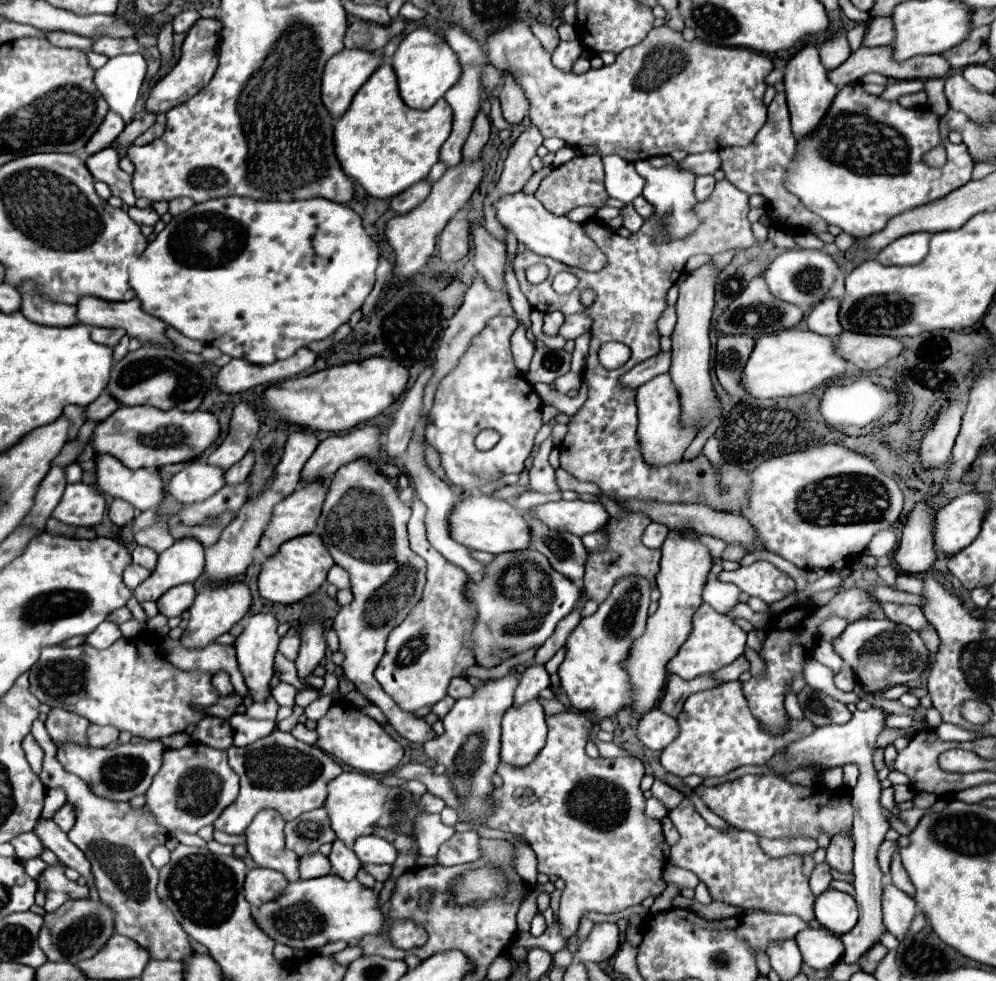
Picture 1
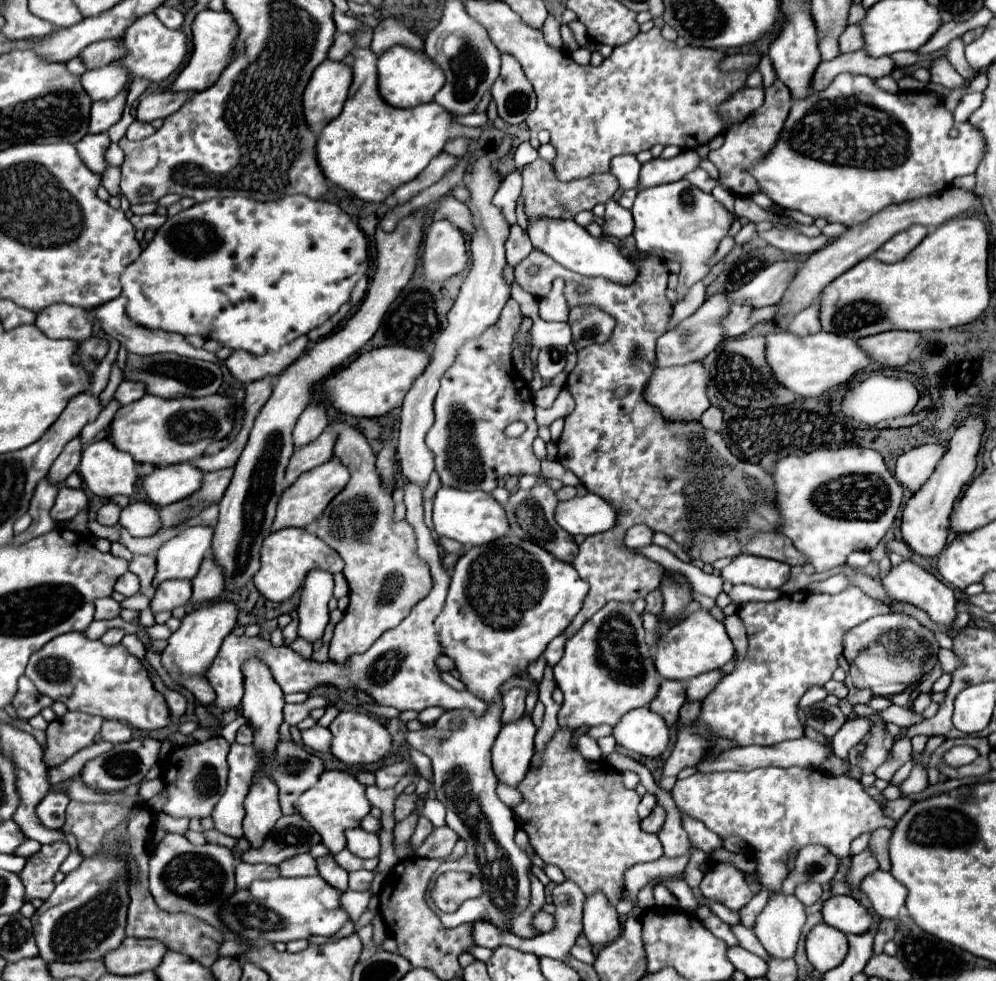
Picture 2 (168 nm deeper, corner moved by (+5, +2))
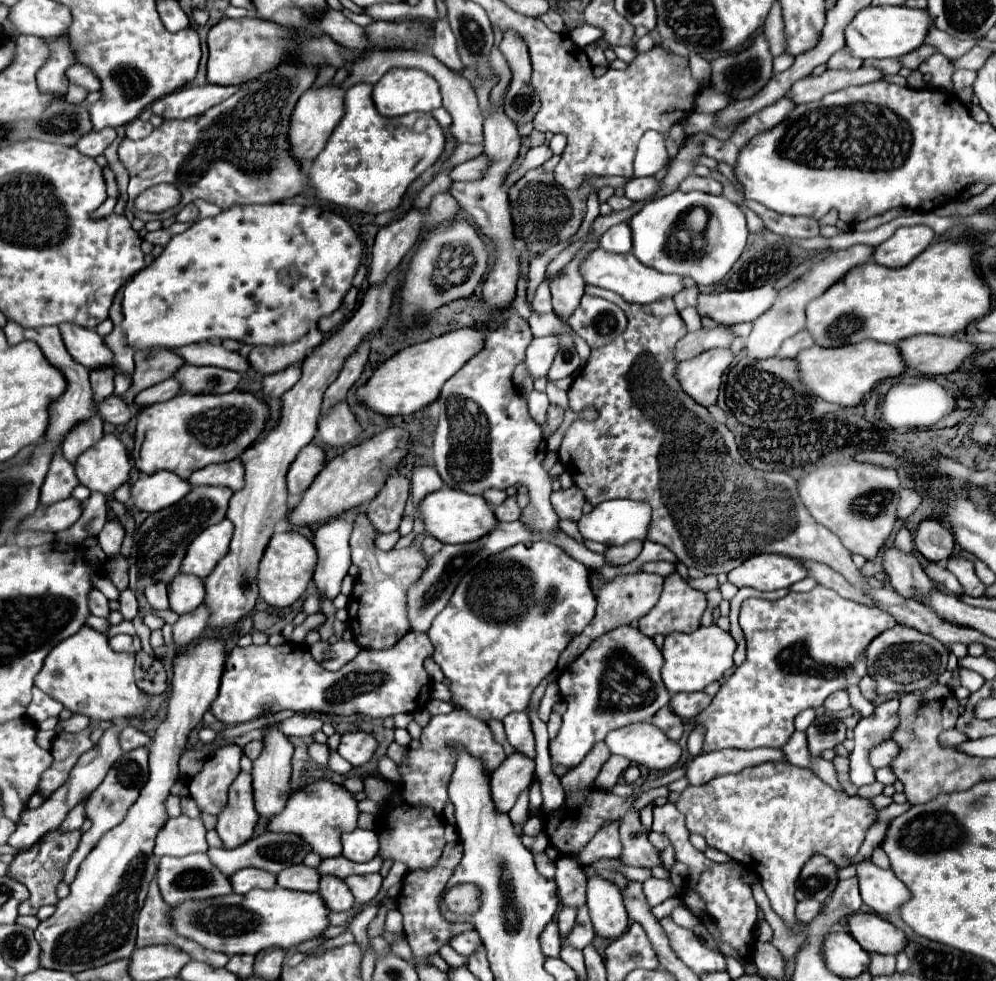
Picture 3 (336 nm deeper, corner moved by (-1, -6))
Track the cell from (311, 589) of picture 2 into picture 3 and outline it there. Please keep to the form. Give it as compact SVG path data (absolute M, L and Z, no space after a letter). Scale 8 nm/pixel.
M342 515L338 519L330 519L314 533L314 545L318 549L318 565L314 571L314 585L318 589L318 597L336 599L340 595L342 579L350 567L350 531L352 531L352 515Z

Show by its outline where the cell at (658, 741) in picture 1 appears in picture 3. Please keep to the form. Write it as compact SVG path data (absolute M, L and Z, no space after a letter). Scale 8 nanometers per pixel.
M646 721L616 729L608 733L604 741L610 753L622 755L648 769L670 769L682 755L678 743L670 741L656 725Z

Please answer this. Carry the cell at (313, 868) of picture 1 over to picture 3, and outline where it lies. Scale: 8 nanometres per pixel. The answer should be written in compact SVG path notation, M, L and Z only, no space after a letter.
M292 865L278 873L278 885L294 891L316 891L320 883L320 873L306 865Z

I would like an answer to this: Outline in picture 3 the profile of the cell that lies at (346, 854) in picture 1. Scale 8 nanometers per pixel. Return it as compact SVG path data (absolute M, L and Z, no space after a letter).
M322 875L318 893L322 895L330 911L348 911L354 905L354 897L348 885L334 875Z

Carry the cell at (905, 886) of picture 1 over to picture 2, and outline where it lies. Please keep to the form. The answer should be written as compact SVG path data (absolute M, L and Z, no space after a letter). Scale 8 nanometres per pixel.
M876 829L870 837L872 853L876 855L880 869L884 869L884 871L890 871L890 859L888 859L888 839L890 839L890 835L892 835L890 829Z

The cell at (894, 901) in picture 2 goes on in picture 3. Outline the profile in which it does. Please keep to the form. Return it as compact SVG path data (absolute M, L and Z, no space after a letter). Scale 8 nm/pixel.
M862 861L858 863L856 877L862 901L880 915L896 913L906 901L910 901L910 889L898 881L890 869L880 869L872 861Z

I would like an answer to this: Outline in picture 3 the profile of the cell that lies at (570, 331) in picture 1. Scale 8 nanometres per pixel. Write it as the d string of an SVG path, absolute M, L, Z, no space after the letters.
M540 337L540 339L532 339L528 351L526 351L526 367L532 375L532 379L544 377L558 353L558 337Z

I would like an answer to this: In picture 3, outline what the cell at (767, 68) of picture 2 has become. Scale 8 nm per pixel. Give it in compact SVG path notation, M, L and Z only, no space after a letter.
M784 53L775 57L773 60L773 71L774 73L783 72L794 63L795 58Z

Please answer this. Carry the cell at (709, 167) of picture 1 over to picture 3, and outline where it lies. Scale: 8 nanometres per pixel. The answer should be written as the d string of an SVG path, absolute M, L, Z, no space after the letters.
M642 177L642 179L630 179L624 191L626 191L626 197L632 201L646 201L660 191L660 185L662 183L654 177Z

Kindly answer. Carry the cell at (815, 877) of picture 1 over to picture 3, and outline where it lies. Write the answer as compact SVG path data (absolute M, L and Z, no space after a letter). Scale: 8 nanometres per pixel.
M806 899L806 901L800 901L796 905L796 911L798 911L798 919L802 923L808 923L808 921L812 921L822 911L822 903L814 901L814 899Z

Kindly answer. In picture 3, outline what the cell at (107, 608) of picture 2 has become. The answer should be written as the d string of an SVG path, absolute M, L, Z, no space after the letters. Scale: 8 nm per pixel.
M92 589L92 591L90 591L88 603L90 603L90 611L92 611L92 615L96 615L96 617L104 617L104 619L110 615L108 599L106 599L98 589Z

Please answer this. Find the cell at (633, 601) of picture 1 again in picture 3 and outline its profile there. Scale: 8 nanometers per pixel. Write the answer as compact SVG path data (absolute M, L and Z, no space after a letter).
M620 625L594 639L590 647L558 677L560 693L568 703L568 711L564 713L564 723L560 727L560 733L556 735L554 741L550 741L550 757L564 767L576 767L592 749L592 745L596 741L604 741L604 737L610 731L638 721L652 719L658 709L670 703L670 693L664 687L664 681L660 677L662 665L664 665L664 657L660 649L654 645L654 641L632 625Z

